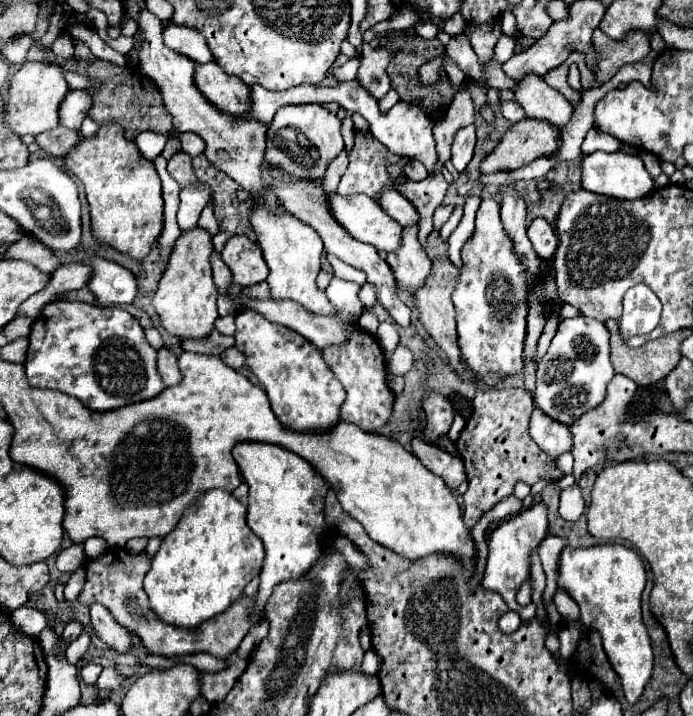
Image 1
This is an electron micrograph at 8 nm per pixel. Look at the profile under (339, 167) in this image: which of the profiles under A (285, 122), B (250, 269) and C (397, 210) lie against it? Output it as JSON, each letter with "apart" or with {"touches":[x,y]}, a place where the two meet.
{"A":{"touches":[331,161]},"B":"apart","C":"apart"}

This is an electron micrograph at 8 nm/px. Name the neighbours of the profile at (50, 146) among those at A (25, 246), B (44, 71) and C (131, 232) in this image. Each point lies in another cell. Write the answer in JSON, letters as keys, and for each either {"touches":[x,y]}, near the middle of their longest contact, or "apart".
{"A":"apart","B":{"touches":[47,130]},"C":{"touches":[73,148]}}

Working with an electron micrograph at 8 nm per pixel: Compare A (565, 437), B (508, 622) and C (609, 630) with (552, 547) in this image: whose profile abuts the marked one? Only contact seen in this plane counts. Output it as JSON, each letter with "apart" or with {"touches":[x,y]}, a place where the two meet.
{"A":"apart","B":"apart","C":{"touches":[557,567]}}

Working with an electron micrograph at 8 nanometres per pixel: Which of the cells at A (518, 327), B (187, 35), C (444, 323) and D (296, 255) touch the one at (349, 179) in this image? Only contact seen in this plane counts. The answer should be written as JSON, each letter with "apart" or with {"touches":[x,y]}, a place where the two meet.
{"A":"apart","B":"apart","C":"apart","D":"apart"}

